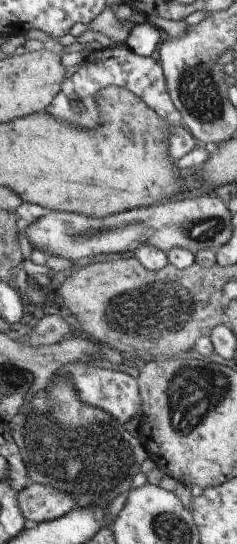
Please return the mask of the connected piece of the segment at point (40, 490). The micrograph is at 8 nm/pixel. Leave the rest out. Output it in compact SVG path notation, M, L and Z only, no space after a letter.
M35 483L27 486L18 500L28 523L35 525L64 516L76 505L76 497L70 493Z

